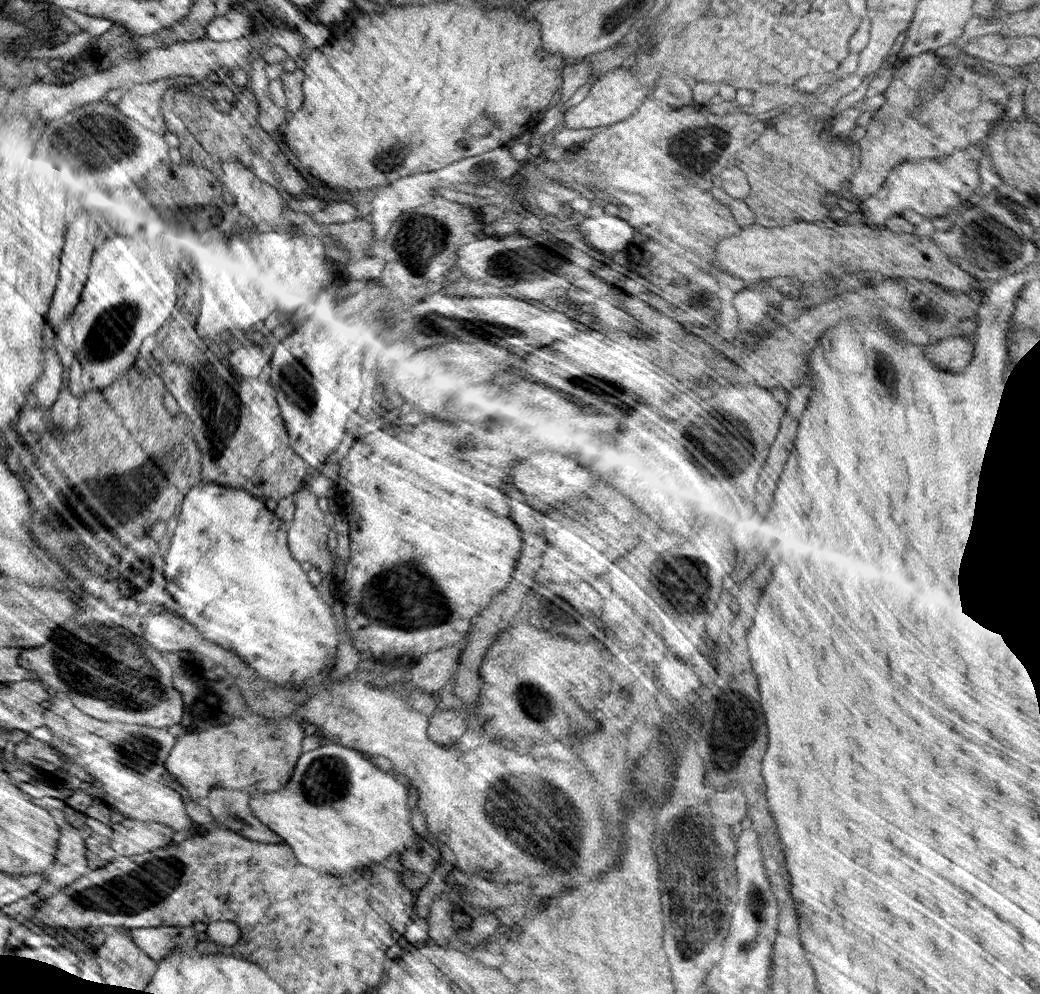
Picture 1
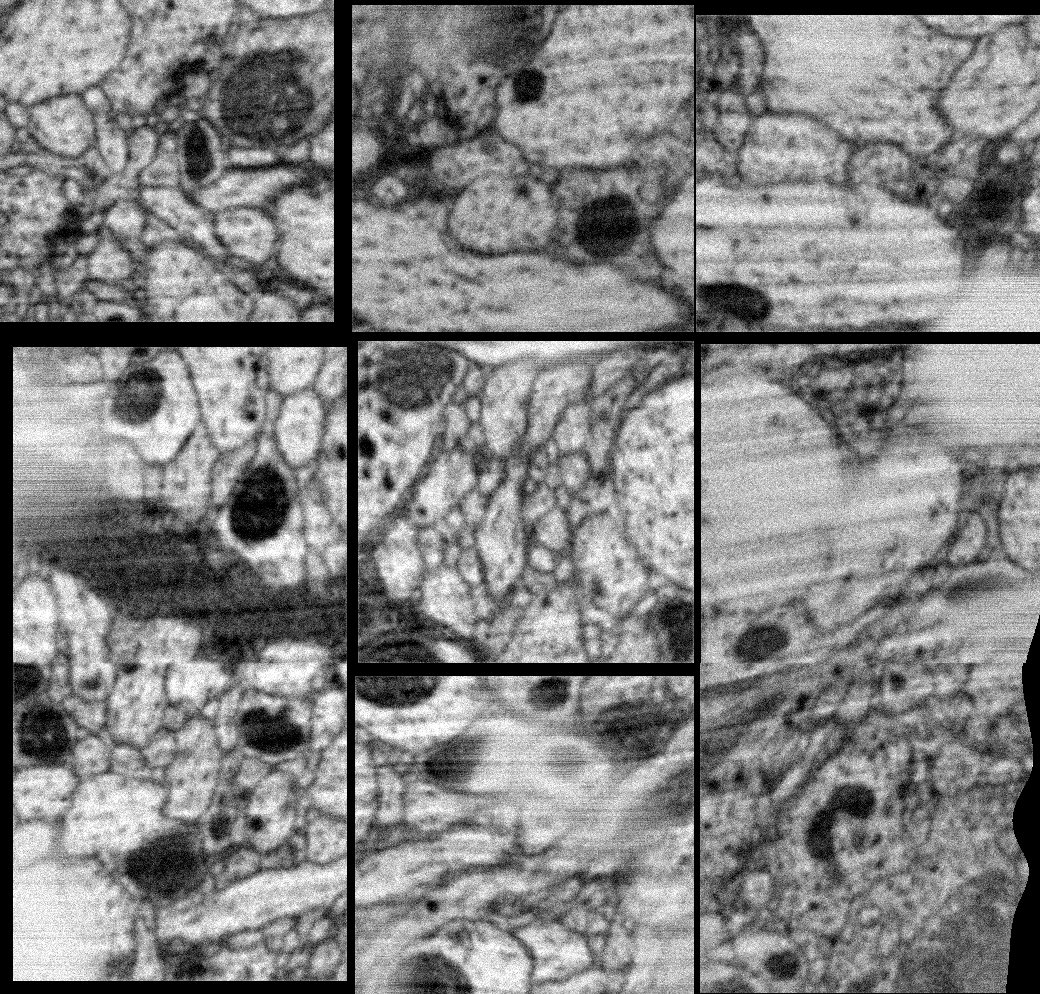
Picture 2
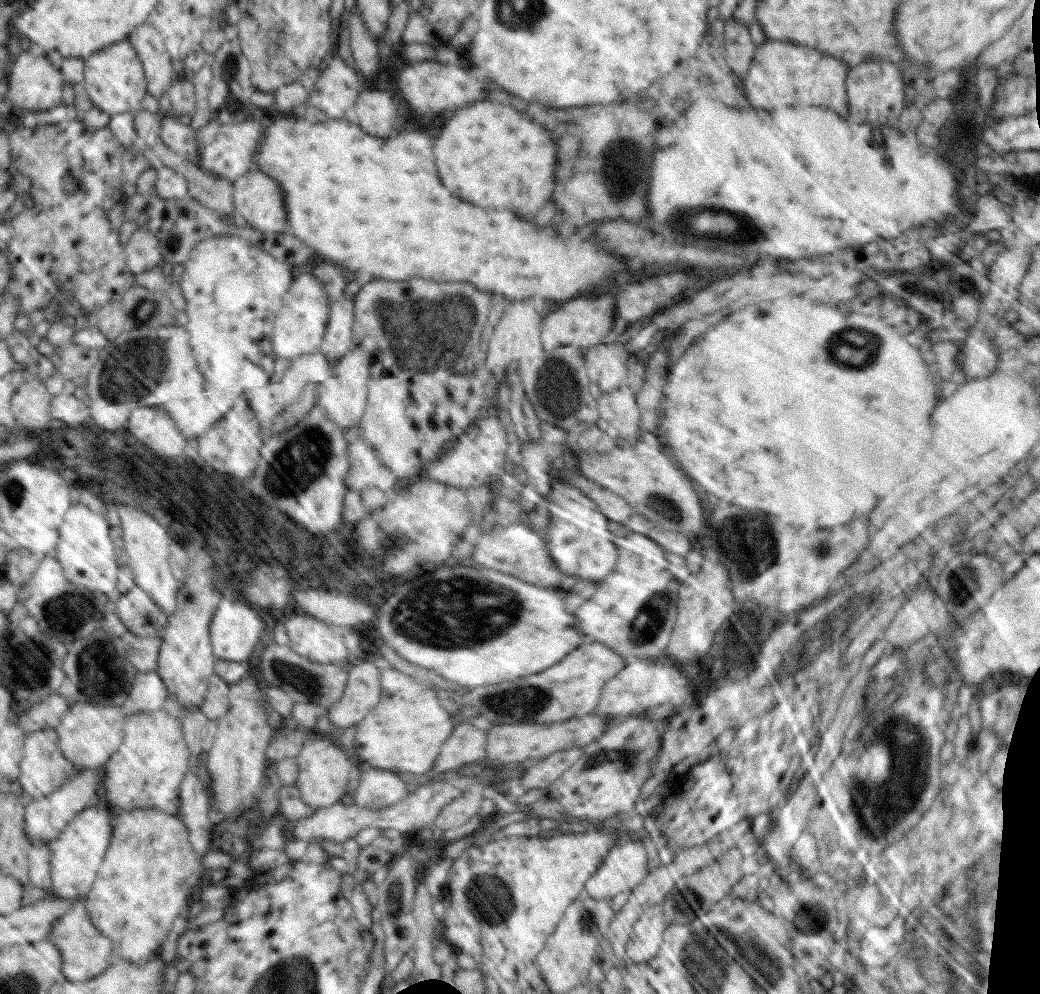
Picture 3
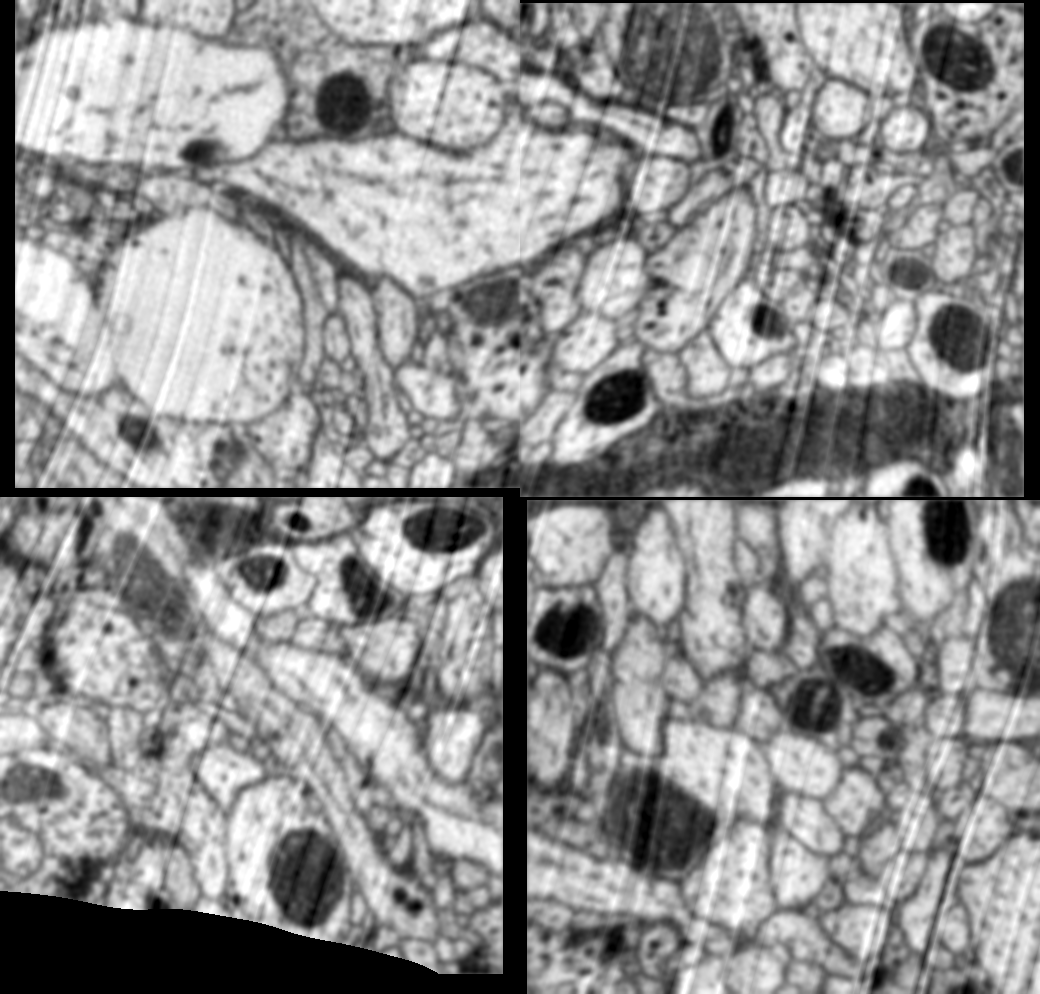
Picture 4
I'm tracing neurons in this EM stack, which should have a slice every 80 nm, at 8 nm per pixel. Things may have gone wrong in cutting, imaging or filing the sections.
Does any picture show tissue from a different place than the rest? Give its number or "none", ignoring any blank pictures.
1

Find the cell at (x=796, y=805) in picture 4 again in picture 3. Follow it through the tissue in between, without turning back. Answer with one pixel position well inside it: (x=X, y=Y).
(x=45, y=820)

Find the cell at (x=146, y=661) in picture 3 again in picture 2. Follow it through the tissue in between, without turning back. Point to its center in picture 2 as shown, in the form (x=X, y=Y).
(x=93, y=717)

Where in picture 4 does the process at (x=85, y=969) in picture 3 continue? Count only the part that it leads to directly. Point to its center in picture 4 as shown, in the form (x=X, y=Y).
(x=752, y=973)

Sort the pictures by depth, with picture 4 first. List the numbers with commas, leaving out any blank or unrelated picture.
4, 2, 3

